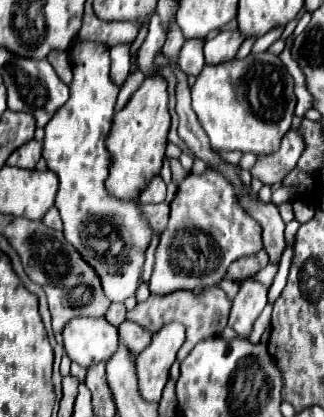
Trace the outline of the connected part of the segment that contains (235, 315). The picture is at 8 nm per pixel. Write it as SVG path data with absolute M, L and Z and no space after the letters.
M246 280L240 286L240 292L236 294L232 308L230 308L230 320L228 326L240 336L240 338L248 338L252 332L252 326L256 322L256 318L260 316L260 312L264 310L268 298L268 288L262 286L256 280Z

